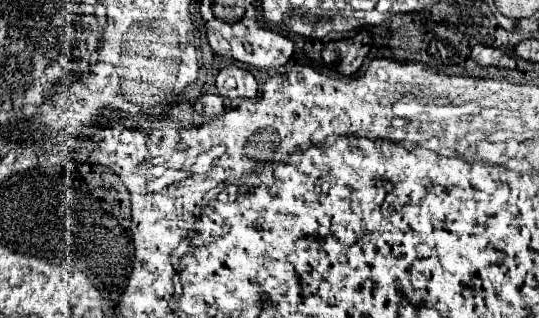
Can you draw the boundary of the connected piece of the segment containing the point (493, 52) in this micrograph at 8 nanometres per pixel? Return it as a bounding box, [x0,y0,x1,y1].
[472,46,508,66]

